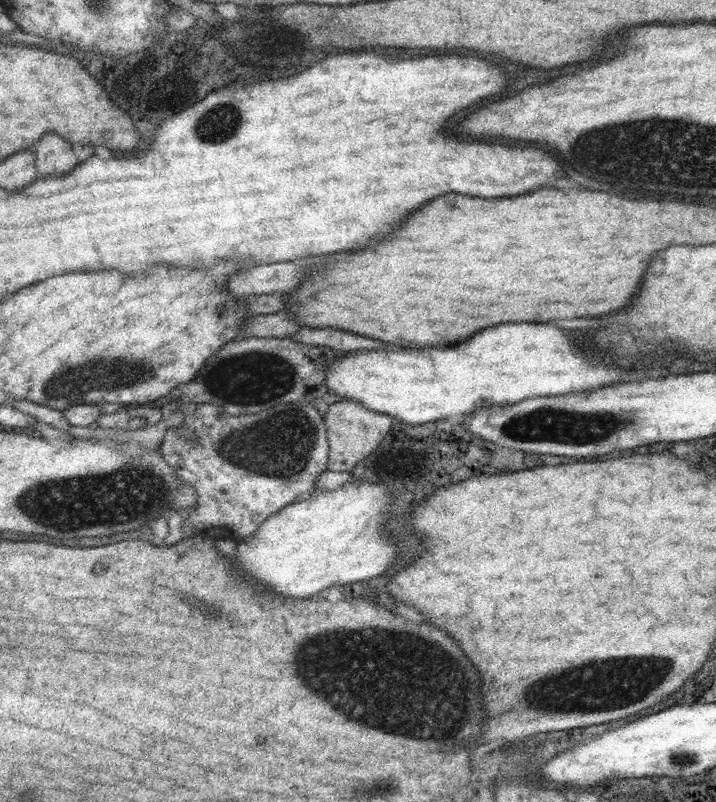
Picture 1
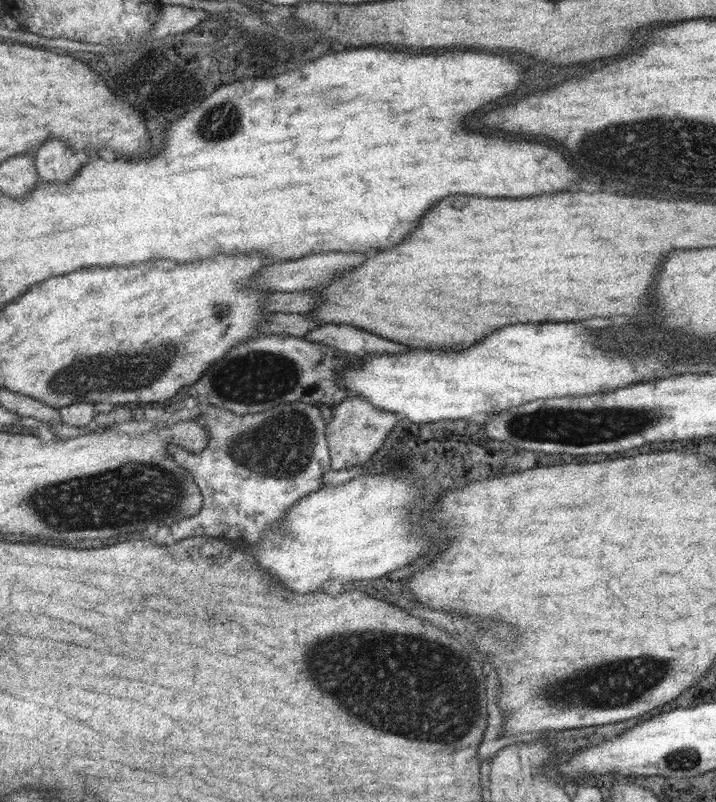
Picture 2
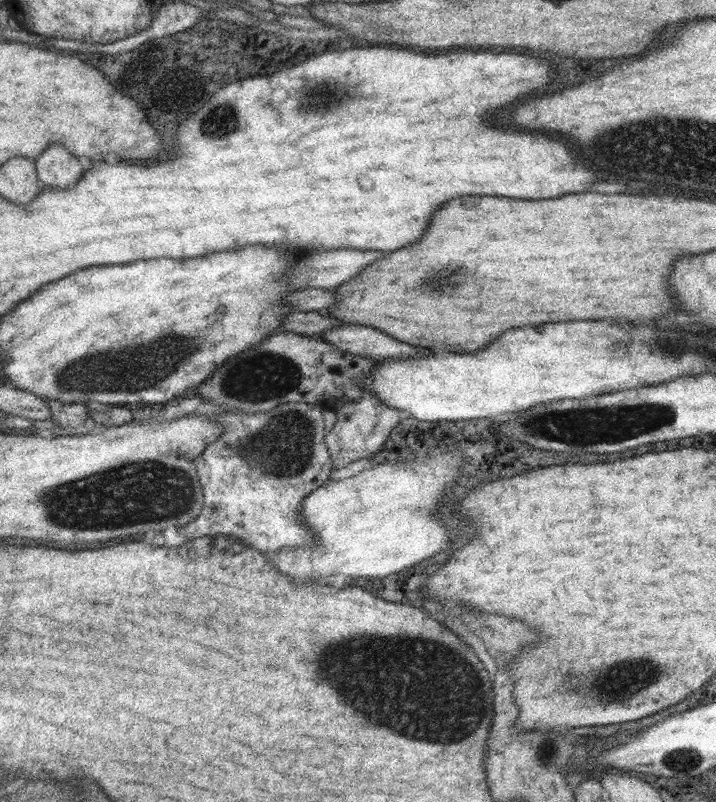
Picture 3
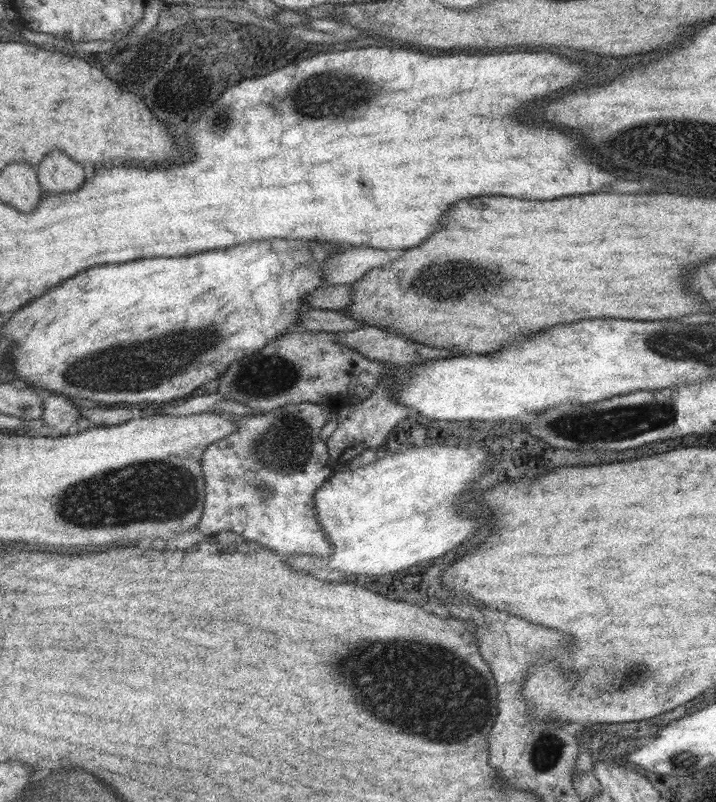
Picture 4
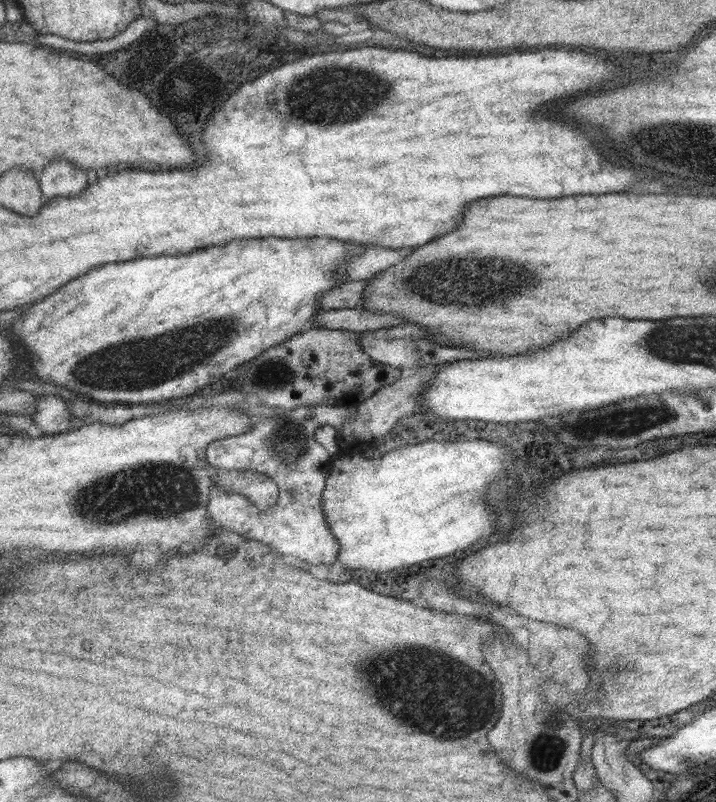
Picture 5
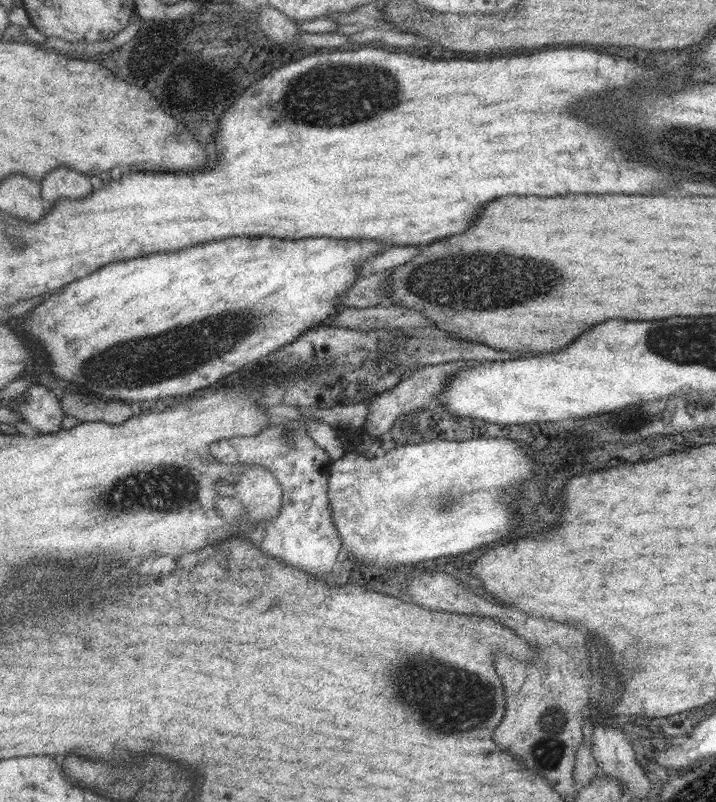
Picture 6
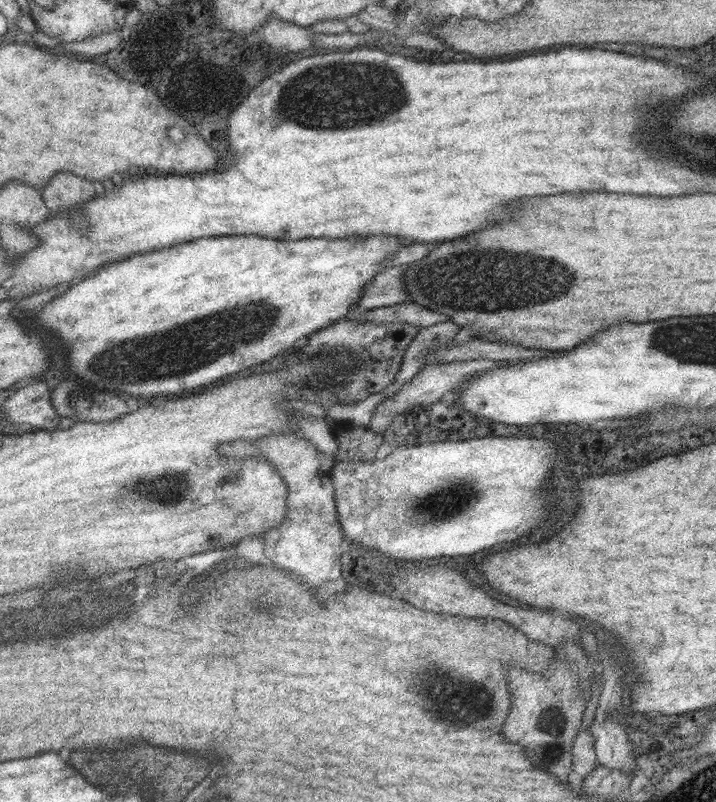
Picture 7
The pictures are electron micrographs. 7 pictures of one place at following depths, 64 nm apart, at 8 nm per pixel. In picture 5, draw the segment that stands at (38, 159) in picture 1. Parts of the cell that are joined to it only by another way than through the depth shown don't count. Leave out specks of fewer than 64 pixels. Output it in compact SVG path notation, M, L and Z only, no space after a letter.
M63 160L49 162L37 176L37 182L39 182L43 196L47 196L45 199L53 198L53 196L79 194L87 186L87 178L83 170Z

